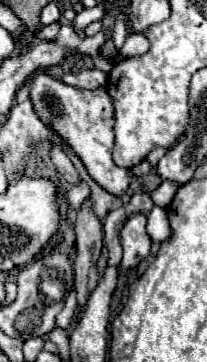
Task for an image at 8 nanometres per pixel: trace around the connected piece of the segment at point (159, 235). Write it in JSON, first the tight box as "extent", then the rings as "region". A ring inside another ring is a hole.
{"extent":[146,206,172,244],"region":[[[154,206],[152,212],[148,212],[148,226],[146,226],[146,230],[148,230],[150,238],[154,242],[158,242],[158,244],[170,240],[172,230],[170,230],[170,222],[166,218],[166,210],[164,208]]]}

